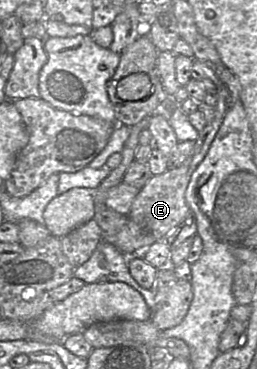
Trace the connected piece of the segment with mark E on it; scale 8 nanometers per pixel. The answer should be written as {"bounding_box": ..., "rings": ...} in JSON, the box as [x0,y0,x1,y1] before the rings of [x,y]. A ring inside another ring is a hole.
{"bounding_box":[129,85,229,240],"rings":[[[223,85],[217,90],[218,100],[215,106],[215,117],[210,124],[199,132],[199,137],[195,141],[194,149],[190,156],[179,167],[170,167],[160,175],[151,176],[146,184],[141,188],[135,197],[130,212],[129,219],[143,227],[151,233],[156,240],[164,240],[170,231],[179,226],[187,215],[192,212],[187,204],[185,194],[193,172],[203,161],[208,150],[224,120],[229,107],[227,106],[227,93]]]}

